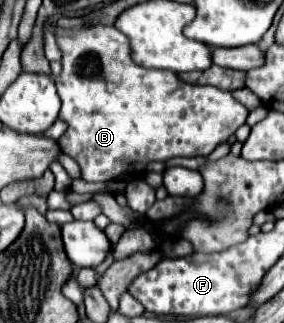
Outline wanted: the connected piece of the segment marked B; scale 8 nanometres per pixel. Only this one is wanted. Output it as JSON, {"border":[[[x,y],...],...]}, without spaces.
{"border":[[[93,25],[91,29],[75,29],[75,33],[57,29],[55,37],[63,53],[63,71],[55,79],[57,93],[63,103],[59,119],[69,125],[57,143],[79,163],[81,179],[85,181],[107,183],[121,175],[141,177],[151,161],[167,161],[171,157],[205,157],[217,145],[229,141],[249,115],[247,107],[241,105],[229,91],[181,83],[171,71],[137,65],[131,59],[129,39],[125,39],[115,27]]]}

